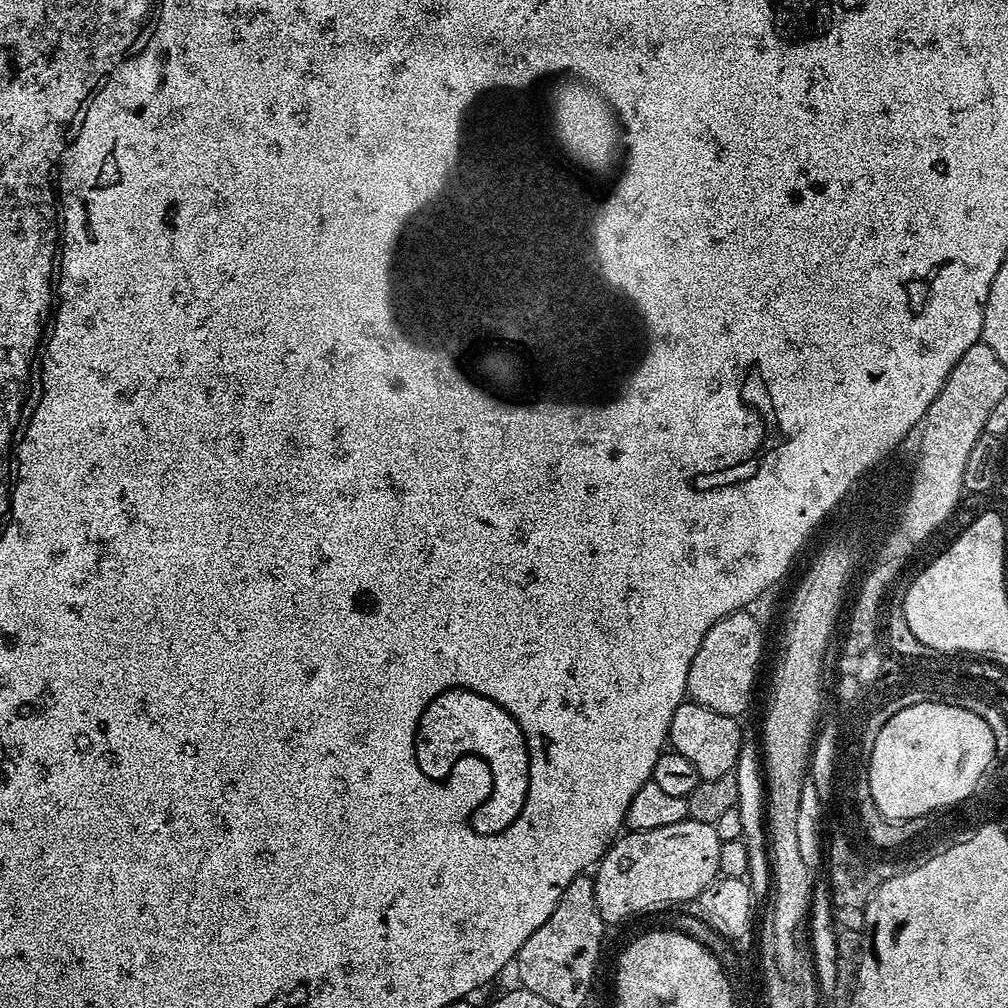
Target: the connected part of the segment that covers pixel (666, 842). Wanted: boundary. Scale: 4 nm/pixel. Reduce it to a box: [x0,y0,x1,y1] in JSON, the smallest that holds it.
[594,819,720,926]

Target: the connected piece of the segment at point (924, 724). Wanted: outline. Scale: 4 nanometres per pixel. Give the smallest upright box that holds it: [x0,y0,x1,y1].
[870,702,992,822]

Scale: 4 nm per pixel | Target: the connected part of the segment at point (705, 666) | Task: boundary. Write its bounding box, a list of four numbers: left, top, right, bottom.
[687,610,763,717]

